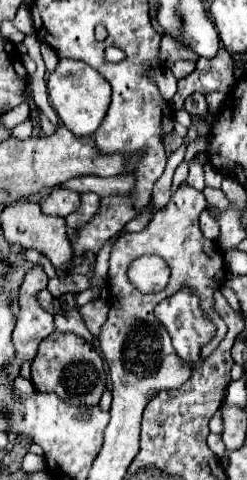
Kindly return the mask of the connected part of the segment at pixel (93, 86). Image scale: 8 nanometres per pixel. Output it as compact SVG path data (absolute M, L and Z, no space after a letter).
M60 59L55 70L49 74L47 92L57 116L77 136L91 136L99 128L111 100L111 86L107 80L81 60Z

